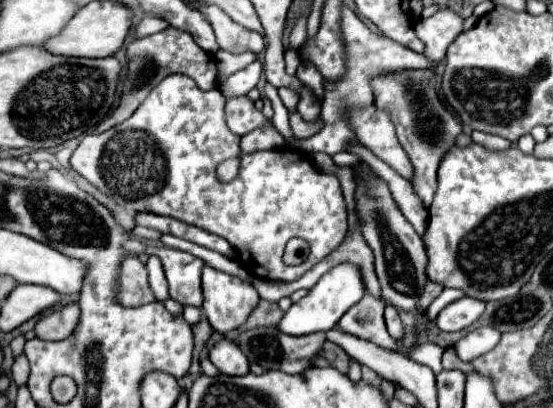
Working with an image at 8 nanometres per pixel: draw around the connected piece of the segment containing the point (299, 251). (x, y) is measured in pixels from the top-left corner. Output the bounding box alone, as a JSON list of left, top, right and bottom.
[283,239,309,265]

